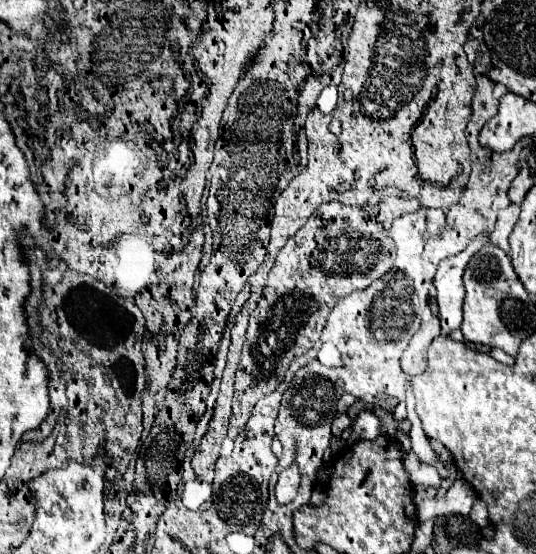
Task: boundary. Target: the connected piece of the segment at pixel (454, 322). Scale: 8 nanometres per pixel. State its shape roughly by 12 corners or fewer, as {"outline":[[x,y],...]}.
{"outline":[[477,236],[463,252],[437,266],[443,336],[461,324],[469,258],[489,238]]}

